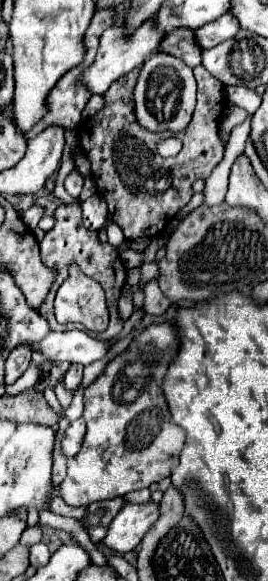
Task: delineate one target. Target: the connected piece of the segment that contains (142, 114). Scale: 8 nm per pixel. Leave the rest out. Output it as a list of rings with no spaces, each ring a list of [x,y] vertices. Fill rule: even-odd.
[[[157,51],[153,53],[141,67],[135,89],[133,89],[133,101],[135,101],[135,115],[141,127],[149,131],[179,131],[185,129],[185,125],[191,121],[193,109],[195,109],[195,77],[189,65],[185,65],[183,59],[173,57],[169,53]],[[161,97],[165,107],[163,111],[155,111],[153,99]]]

